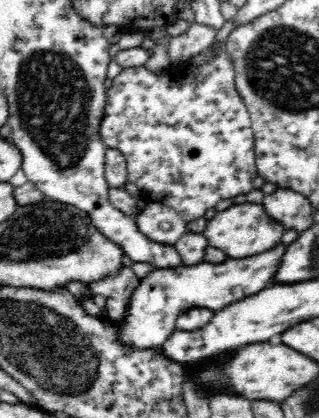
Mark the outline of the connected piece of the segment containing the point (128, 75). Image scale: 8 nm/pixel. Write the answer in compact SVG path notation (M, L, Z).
M227 41L211 47L214 58L198 67L189 63L182 77L169 73L158 76L144 66L123 68L108 83L106 106L98 131L107 149L123 154L128 181L141 189L143 198L175 209L187 223L203 217L207 209L215 207L222 199L246 195L253 189L253 181L258 176L251 116L237 92Z

